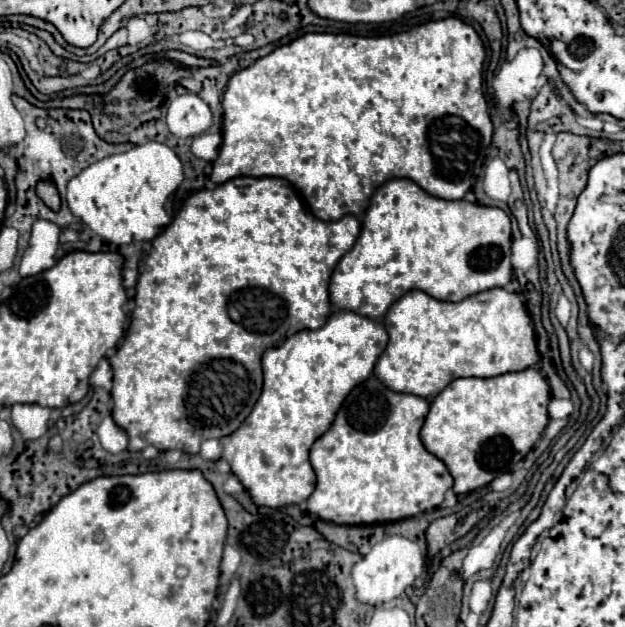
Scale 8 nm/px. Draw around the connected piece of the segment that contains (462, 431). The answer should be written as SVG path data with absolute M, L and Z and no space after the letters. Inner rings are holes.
M537 368L509 372L495 378L457 378L433 398L425 424L421 428L421 442L433 456L445 462L449 474L453 476L455 494L473 492L477 488L487 486L499 474L509 472L507 462L515 464L525 458L525 454L533 448L533 444L539 440L541 432L549 422L549 398L549 384Z

